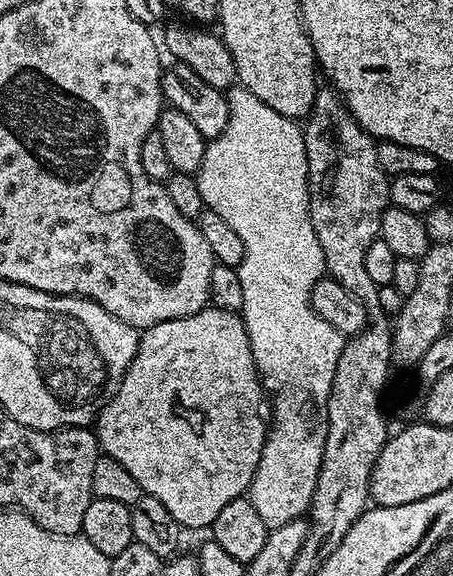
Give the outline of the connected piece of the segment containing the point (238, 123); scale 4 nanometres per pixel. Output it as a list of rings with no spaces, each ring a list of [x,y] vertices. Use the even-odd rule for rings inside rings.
[[[241,87],[229,90],[226,102],[230,112],[228,127],[207,144],[196,176],[203,206],[216,211],[216,215],[220,215],[220,219],[224,219],[224,223],[228,223],[228,227],[232,227],[244,242],[246,254],[237,268],[244,290],[240,316],[248,331],[254,365],[263,390],[268,394],[270,420],[264,451],[248,490],[248,500],[252,507],[256,507],[260,519],[264,519],[267,529],[272,530],[309,514],[324,459],[326,404],[332,391],[332,379],[336,379],[336,363],[340,363],[340,351],[346,346],[347,338],[336,331],[332,323],[324,323],[310,305],[310,292],[321,277],[327,276],[327,271],[324,251],[320,239],[316,239],[310,218],[310,184],[303,126],[293,117],[272,111],[268,103],[256,99],[252,91]]]

